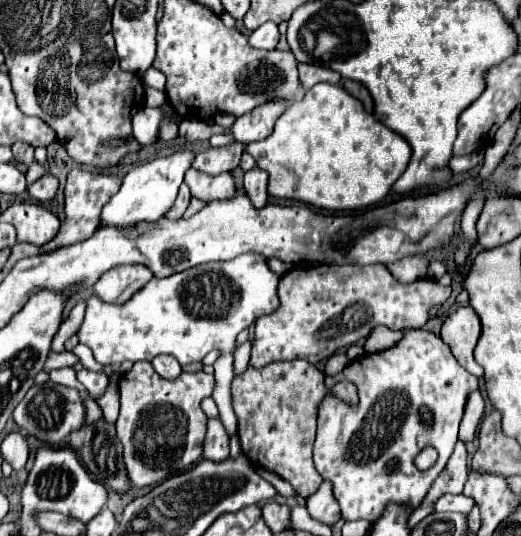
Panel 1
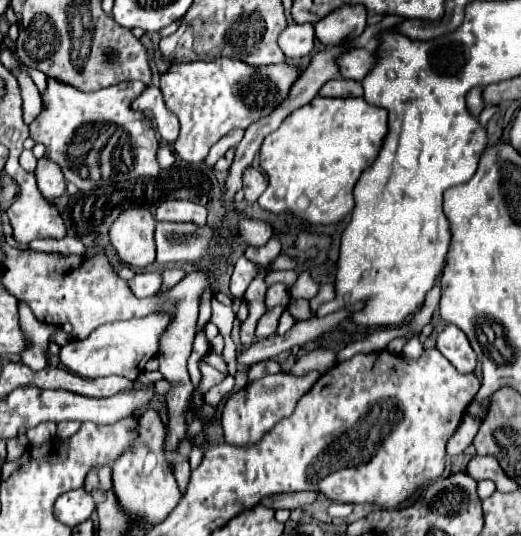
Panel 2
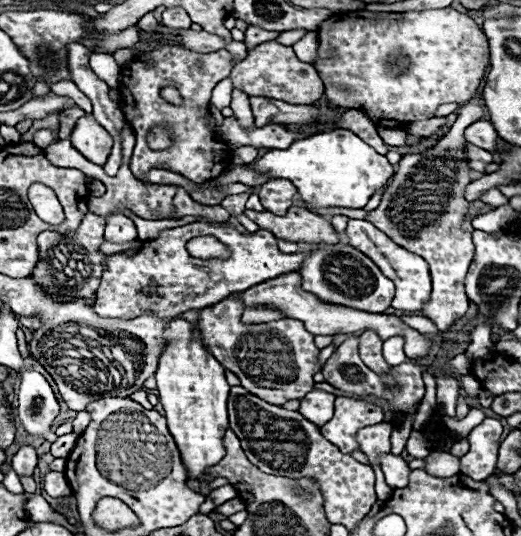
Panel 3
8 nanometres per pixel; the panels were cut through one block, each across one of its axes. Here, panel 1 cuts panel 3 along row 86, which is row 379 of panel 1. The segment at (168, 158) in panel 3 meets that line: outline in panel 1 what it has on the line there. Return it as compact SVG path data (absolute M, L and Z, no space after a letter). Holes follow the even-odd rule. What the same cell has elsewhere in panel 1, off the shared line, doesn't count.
M136 362L134 368L120 378L120 416L116 422L116 432L124 444L124 464L134 490L158 484L174 474L180 474L192 468L202 460L202 442L206 434L206 414L200 408L200 402L210 396L214 390L214 376L206 372L188 374L182 372L176 380L164 380L156 374L150 362Z

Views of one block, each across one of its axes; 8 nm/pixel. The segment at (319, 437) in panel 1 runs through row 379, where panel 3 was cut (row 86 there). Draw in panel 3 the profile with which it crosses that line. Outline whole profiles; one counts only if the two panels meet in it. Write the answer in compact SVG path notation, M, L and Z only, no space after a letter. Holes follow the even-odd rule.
M442 8L442 10L422 10L422 12L368 12L368 10L356 10L356 12L338 12L332 18L328 18L326 22L322 22L322 26L318 28L318 38L320 38L320 46L318 46L318 60L314 62L316 70L320 72L324 86L326 86L326 96L332 104L342 106L342 108L358 108L362 110L378 128L388 126L388 128L404 128L408 122L414 120L424 120L424 118L432 118L436 108L440 104L448 104L448 102L456 102L456 104L466 104L474 90L478 88L480 80L486 74L488 62L490 62L490 52L488 52L488 40L484 36L484 32L476 26L476 22L466 16L460 14L454 8Z

